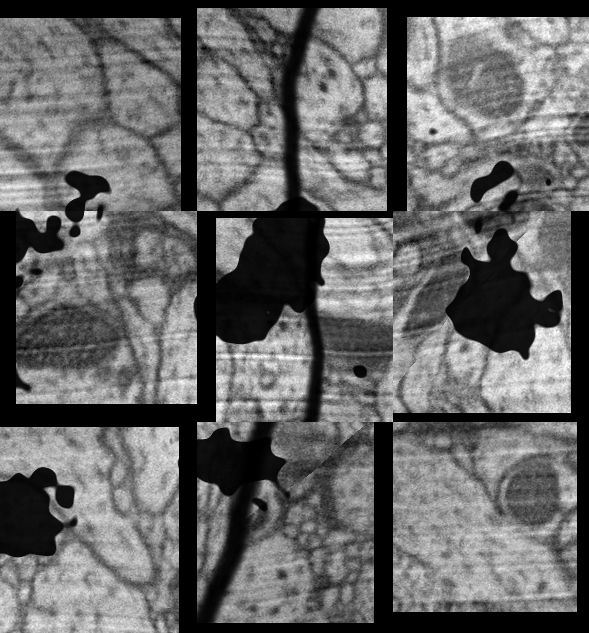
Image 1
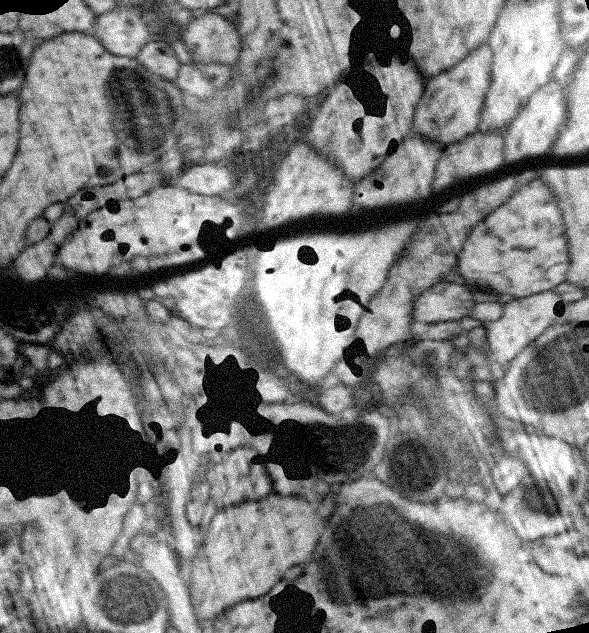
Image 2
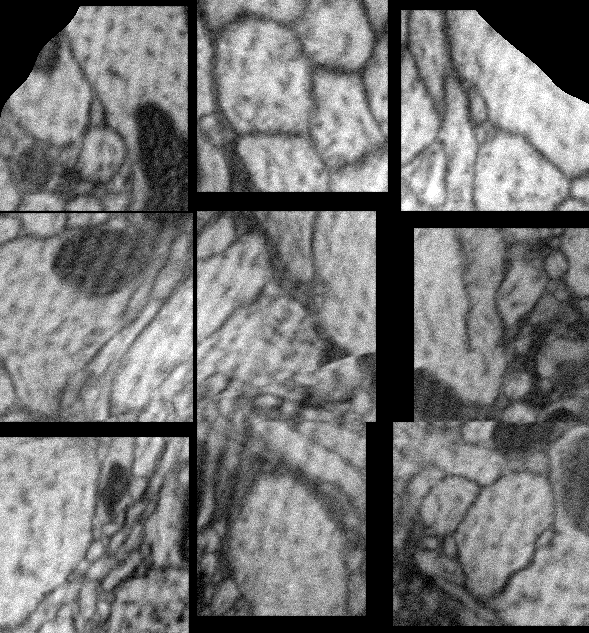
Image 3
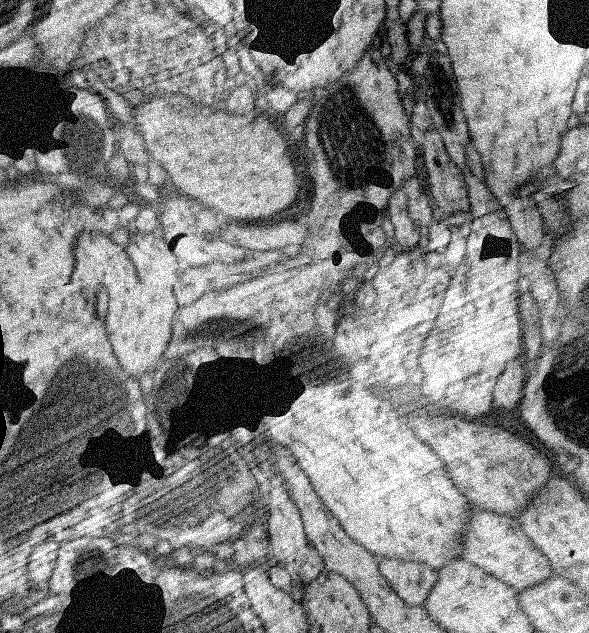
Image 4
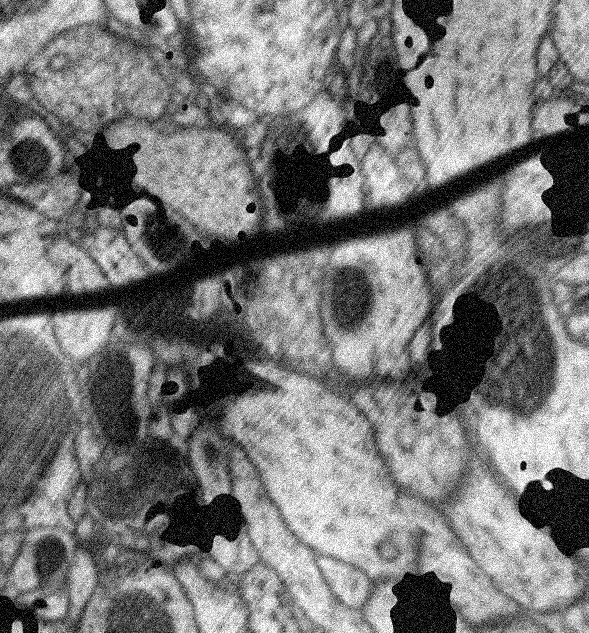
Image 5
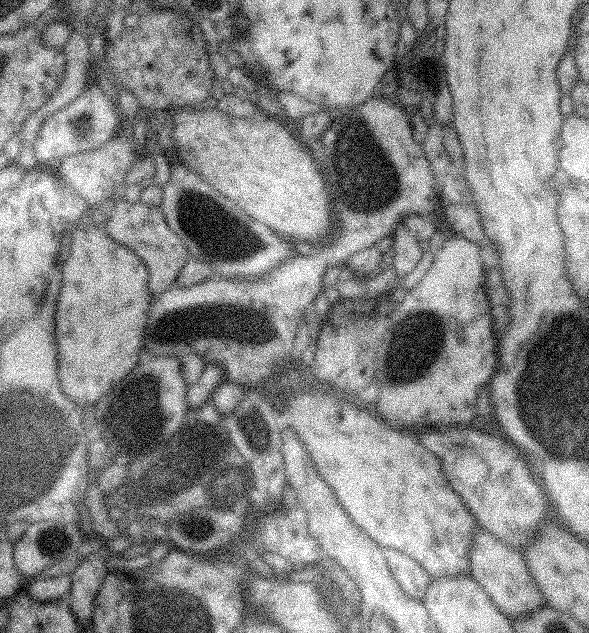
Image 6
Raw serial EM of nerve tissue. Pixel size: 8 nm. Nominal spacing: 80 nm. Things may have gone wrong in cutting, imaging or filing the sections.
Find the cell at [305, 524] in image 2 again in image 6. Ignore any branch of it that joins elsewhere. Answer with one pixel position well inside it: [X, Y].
[102, 305]

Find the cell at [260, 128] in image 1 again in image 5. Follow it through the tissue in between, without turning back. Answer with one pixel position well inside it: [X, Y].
[352, 587]

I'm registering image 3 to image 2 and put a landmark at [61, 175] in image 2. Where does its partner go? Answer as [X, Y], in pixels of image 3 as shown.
[62, 365]

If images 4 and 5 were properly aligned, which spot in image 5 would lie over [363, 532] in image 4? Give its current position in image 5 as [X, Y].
[302, 524]

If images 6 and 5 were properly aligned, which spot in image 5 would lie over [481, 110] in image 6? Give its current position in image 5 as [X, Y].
[439, 100]

